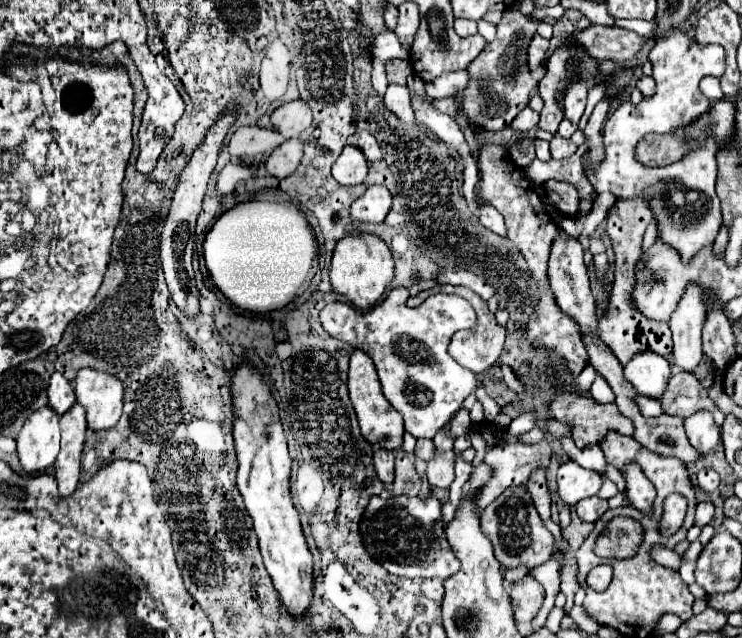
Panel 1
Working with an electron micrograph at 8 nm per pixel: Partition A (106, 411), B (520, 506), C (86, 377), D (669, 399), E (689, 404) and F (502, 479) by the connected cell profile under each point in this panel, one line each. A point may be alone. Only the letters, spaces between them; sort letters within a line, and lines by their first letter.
A C
B
D E
F

